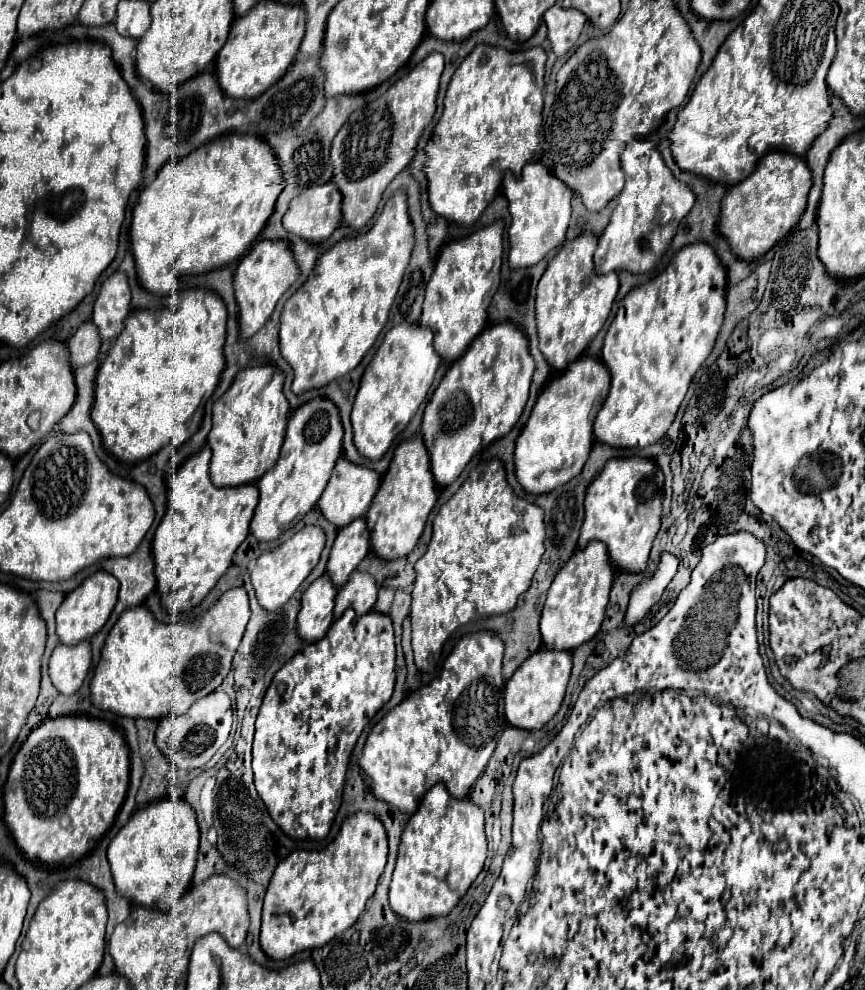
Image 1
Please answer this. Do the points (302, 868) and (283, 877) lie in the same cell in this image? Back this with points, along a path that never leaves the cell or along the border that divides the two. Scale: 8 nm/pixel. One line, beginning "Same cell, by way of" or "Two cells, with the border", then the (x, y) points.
Same cell, by way of (293, 874)

